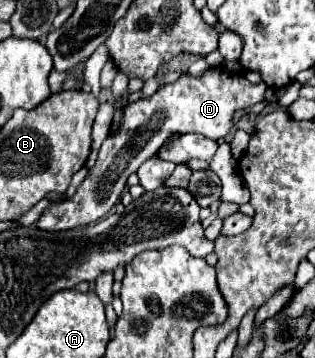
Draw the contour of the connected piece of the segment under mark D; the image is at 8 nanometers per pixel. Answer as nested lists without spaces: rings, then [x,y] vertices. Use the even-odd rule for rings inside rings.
[[[208,69],[202,77],[192,77],[184,73],[178,81],[160,87],[150,99],[140,99],[124,107],[124,119],[120,119],[120,131],[116,135],[108,135],[100,147],[98,161],[90,169],[88,177],[78,187],[76,195],[66,201],[52,205],[38,219],[40,229],[48,231],[64,231],[80,225],[96,223],[110,213],[110,209],[118,203],[122,189],[126,187],[126,179],[130,173],[162,147],[162,143],[174,133],[200,133],[208,139],[218,141],[226,137],[232,129],[232,115],[238,109],[250,109],[256,103],[264,101],[266,83],[252,85],[246,77],[228,73],[222,69]]]

